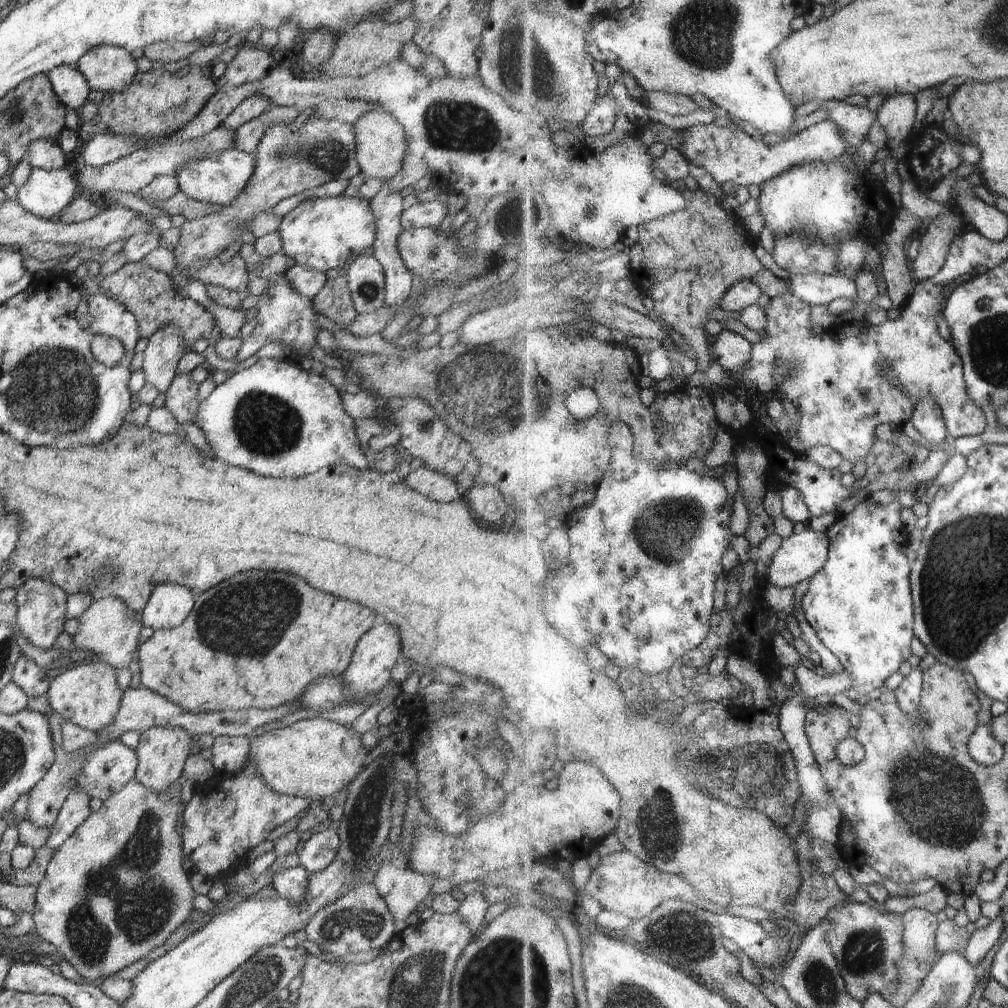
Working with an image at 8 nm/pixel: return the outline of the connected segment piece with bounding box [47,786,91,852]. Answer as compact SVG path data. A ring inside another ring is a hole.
M74 787L60 807L58 816L51 826L51 834L47 844L55 852L72 836L73 832L90 816L90 806L88 803L91 796L82 788Z

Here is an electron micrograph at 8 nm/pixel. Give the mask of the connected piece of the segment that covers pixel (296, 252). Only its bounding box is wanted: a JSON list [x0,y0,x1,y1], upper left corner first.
[276,195,375,273]

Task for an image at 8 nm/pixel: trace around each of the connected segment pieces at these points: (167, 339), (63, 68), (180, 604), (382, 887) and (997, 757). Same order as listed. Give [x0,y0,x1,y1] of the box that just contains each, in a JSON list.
[[142,323,187,392],[47,65,91,112],[141,583,194,631],[373,861,438,935],[972,717,1005,767]]

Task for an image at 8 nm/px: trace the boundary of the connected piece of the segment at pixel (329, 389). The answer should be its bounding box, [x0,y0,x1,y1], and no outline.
[194,357,368,478]

